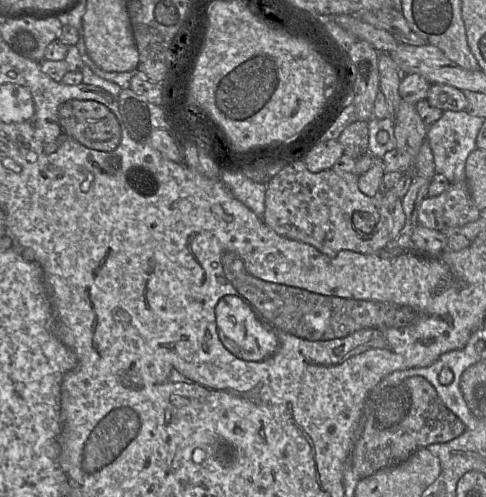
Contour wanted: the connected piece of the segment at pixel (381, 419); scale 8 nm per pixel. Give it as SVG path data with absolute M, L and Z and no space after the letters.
M415 376L394 386L378 386L365 397L356 443L352 451L354 472L360 479L406 461L414 452L428 445L446 443L465 431L463 422L450 411L434 386Z

